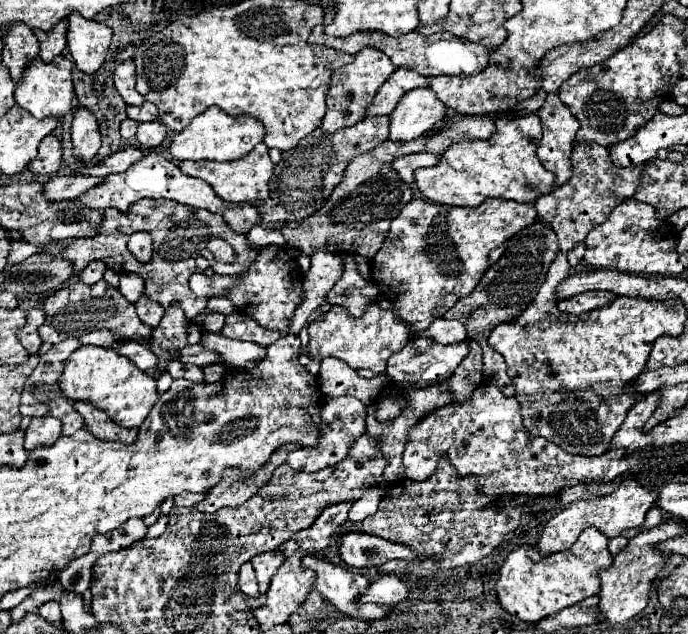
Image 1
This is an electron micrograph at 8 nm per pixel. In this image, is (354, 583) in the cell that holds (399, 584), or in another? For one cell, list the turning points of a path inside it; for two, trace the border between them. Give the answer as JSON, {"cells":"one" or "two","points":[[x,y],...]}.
{"cells":"two","points":[[368,583],[364,592],[362,592],[362,595],[358,596],[358,604],[365,604],[371,602],[376,603],[377,605],[391,607]]}

